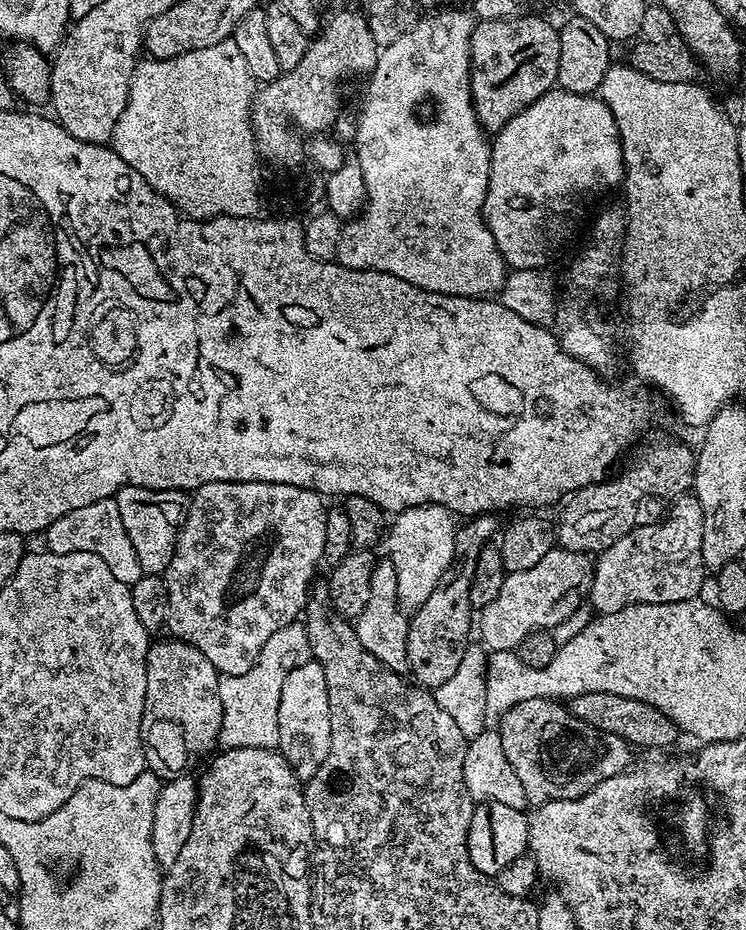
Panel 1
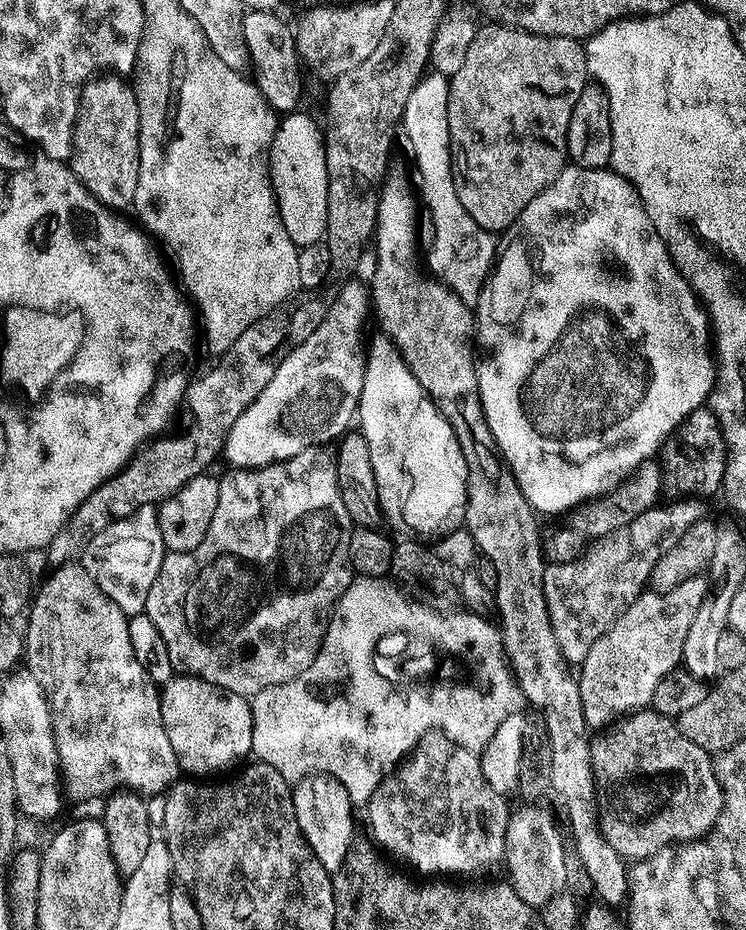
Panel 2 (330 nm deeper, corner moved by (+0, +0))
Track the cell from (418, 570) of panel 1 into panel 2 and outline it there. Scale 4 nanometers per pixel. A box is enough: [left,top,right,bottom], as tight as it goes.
[358,334,466,542]

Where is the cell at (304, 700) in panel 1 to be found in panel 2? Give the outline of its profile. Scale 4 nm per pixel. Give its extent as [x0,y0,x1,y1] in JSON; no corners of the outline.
[292,774,354,873]

